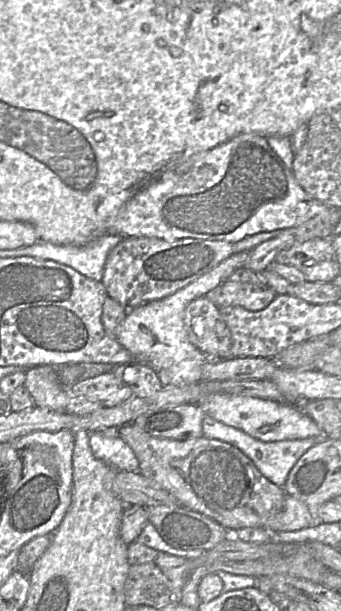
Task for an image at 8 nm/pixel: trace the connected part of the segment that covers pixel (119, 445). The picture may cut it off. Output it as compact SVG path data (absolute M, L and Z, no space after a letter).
M92 431L89 444L94 456L112 468L127 472L139 471L139 461L134 451L120 437L106 437L98 431Z

